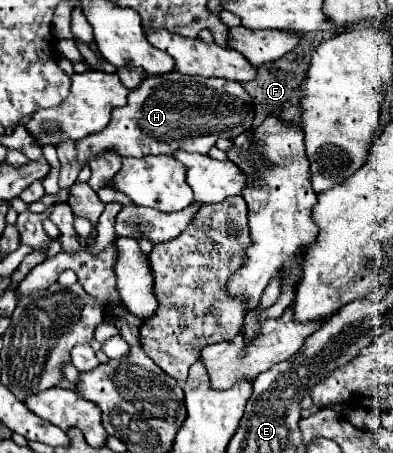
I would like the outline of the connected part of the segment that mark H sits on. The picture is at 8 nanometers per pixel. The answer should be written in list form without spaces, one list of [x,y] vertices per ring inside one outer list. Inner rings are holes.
[[[169,71],[163,75],[145,75],[139,87],[129,91],[127,99],[129,103],[125,107],[115,107],[111,123],[103,131],[99,131],[99,135],[91,135],[91,139],[83,139],[83,143],[77,143],[79,161],[83,165],[87,165],[87,159],[91,155],[97,155],[107,149],[117,151],[121,157],[159,155],[159,153],[171,153],[177,149],[205,155],[219,137],[233,139],[239,133],[253,127],[251,97],[243,91],[243,87],[237,81],[229,81],[229,79],[195,77],[195,75],[183,75],[179,71]]]

